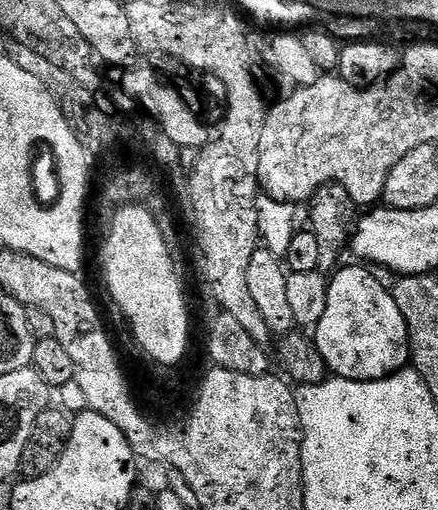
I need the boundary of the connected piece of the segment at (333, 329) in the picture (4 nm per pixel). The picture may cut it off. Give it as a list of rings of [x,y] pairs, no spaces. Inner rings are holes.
[[[344,265],[330,275],[325,312],[313,328],[313,345],[332,375],[354,382],[372,382],[404,369],[411,356],[411,345],[407,343],[407,325],[401,316],[401,308],[397,308],[394,293],[384,283],[378,282],[374,273],[370,269],[366,270],[366,265],[355,265],[359,266]]]

